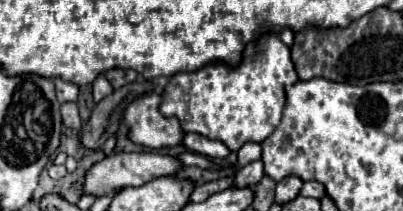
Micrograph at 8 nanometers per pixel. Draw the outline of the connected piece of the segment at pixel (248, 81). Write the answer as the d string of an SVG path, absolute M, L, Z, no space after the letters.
M264 33L246 45L238 67L214 61L198 71L185 72L184 77L188 87L184 87L180 73L169 79L162 95L160 113L182 121L180 127L184 133L192 131L222 141L230 151L238 151L248 141L262 143L274 131L286 105L286 85L298 81L290 49L280 37L270 33Z

